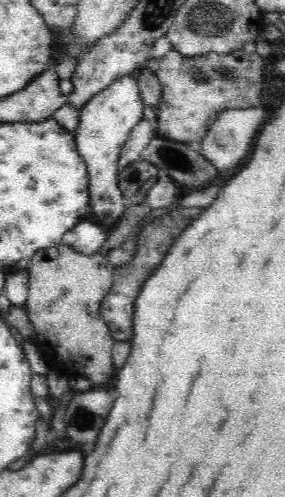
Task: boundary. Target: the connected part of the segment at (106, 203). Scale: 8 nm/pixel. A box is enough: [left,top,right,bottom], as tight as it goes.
[74,74,145,229]

